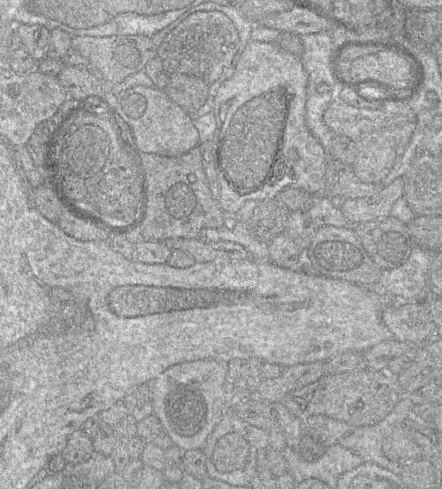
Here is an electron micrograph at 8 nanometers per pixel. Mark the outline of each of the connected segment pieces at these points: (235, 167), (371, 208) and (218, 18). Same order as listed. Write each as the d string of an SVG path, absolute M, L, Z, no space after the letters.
M250 40L238 61L233 76L218 89L213 107L217 123L214 134L214 162L220 184L218 203L227 216L235 216L248 200L262 201L275 198L280 192L289 187L303 189L312 195L323 193L326 175L326 153L306 125L307 84L308 75L302 64L301 57L283 50L276 42L267 43Z
M399 177L373 196L347 199L341 211L351 226L376 221L390 216L394 203L403 196L404 178Z
M198 11L191 14L163 40L157 56L170 74L187 74L213 84L229 67L240 46L233 22L219 11Z

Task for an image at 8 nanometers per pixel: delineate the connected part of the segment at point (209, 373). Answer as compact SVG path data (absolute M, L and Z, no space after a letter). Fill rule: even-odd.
M215 359L183 362L167 368L150 383L153 414L174 445L184 452L202 449L225 412L223 385L227 380L227 365Z

